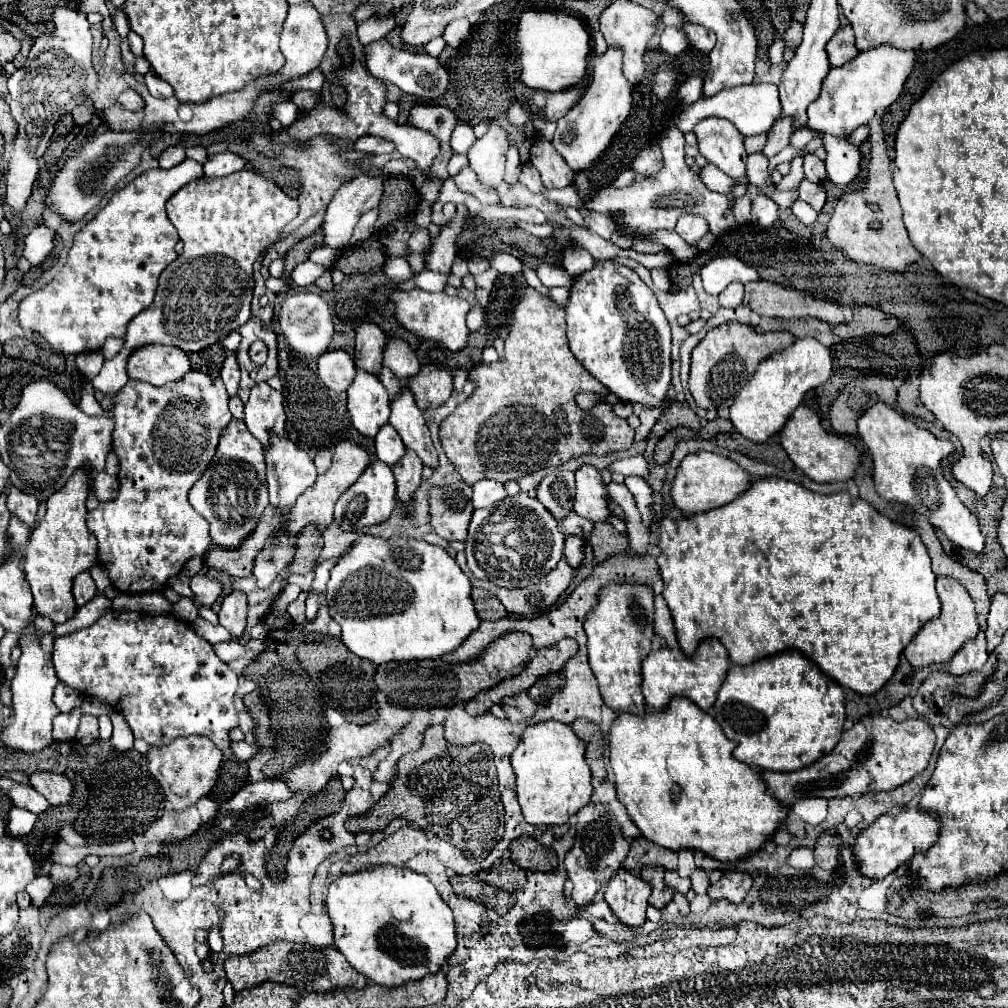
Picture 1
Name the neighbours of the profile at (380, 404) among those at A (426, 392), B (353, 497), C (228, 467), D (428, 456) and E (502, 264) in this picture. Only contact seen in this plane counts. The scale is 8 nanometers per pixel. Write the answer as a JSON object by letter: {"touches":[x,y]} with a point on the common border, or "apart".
{"A":"apart","B":"apart","C":"apart","D":{"touches":[390,411]},"E":"apart"}

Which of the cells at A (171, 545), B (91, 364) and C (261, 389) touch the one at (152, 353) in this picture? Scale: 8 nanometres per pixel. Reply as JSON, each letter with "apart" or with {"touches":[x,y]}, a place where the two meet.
{"A":{"touches":[159,385]},"B":"apart","C":"apart"}

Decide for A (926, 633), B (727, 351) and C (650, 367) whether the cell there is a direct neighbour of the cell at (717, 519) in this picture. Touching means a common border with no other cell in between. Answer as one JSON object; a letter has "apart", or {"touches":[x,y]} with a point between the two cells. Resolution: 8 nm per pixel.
{"A":{"touches":[928,619]},"B":"apart","C":"apart"}

